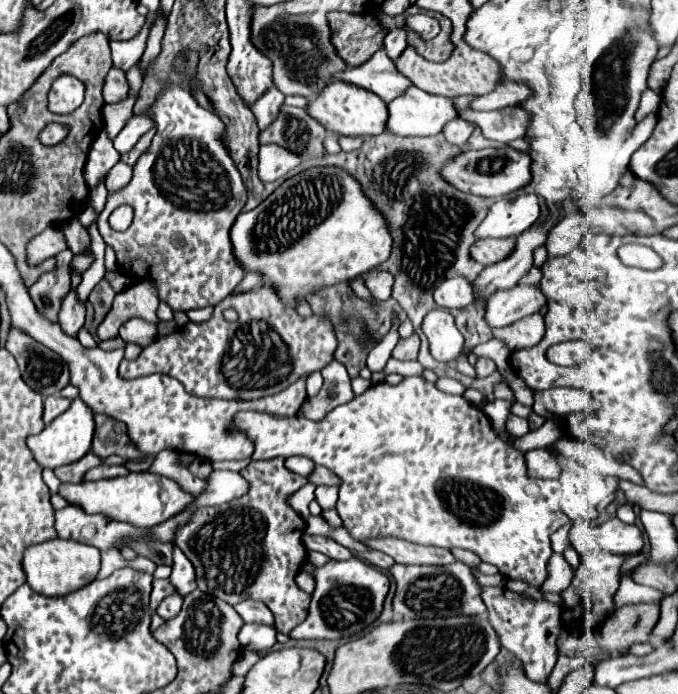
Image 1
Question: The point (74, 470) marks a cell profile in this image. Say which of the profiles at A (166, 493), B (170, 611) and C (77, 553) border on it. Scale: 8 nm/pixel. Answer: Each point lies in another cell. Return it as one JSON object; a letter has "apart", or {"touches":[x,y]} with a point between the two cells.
{"A":{"touches":[72,482]},"B":"apart","C":"apart"}

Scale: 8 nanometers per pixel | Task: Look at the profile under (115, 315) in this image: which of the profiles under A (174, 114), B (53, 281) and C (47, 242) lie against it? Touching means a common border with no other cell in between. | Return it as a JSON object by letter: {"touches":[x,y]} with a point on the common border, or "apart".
{"A":{"touches":[155,283]},"B":"apart","C":"apart"}

